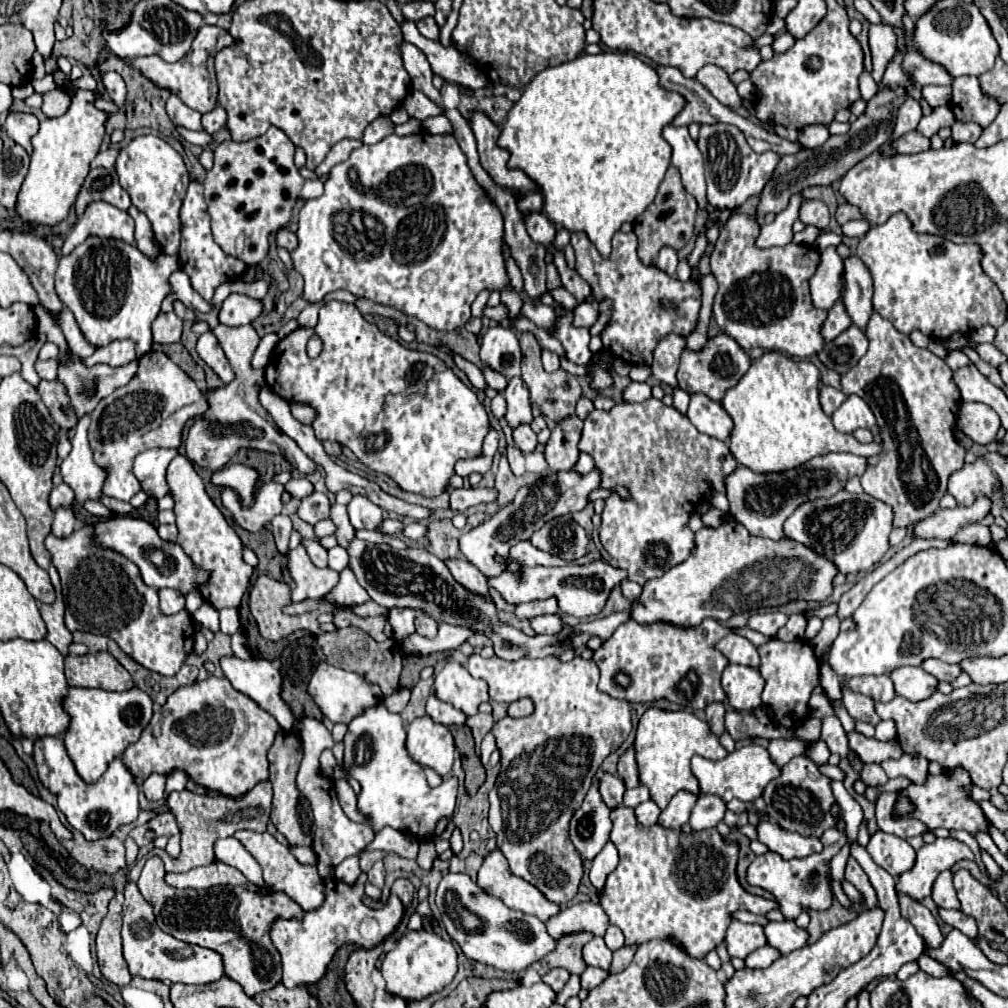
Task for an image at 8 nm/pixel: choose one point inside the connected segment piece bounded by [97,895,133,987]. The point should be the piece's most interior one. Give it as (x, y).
(109, 956)

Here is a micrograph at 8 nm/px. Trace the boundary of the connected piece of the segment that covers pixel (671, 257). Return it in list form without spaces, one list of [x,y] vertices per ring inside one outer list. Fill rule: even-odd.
[[[665,247],[665,249],[661,249],[661,253],[657,255],[657,261],[655,261],[655,265],[661,269],[661,271],[665,271],[667,275],[675,275],[675,269],[677,269],[677,261],[679,261],[679,257],[677,257],[677,251],[675,249],[669,249],[669,247]]]

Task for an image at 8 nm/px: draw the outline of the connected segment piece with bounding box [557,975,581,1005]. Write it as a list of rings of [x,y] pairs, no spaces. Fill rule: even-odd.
[[[571,975],[569,983],[565,985],[565,989],[557,995],[557,1003],[559,1003],[559,1005],[565,1005],[565,1001],[567,1001],[569,997],[575,997],[579,991],[581,991],[581,977],[579,977],[579,975]]]

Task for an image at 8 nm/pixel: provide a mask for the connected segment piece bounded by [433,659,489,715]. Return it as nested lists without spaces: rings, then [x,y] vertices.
[[[449,659],[447,663],[447,673],[443,673],[443,683],[435,683],[433,691],[441,701],[451,703],[465,715],[475,715],[477,707],[489,701],[489,689],[485,681],[473,679],[469,671],[453,659]]]

